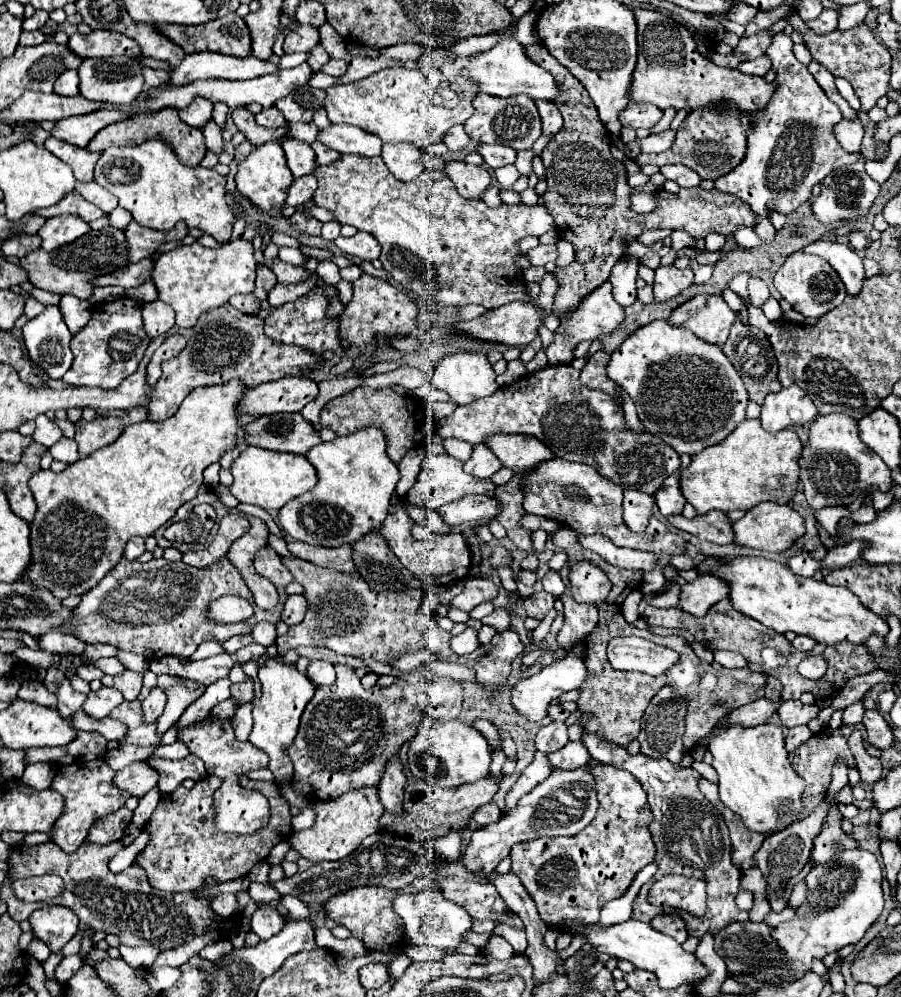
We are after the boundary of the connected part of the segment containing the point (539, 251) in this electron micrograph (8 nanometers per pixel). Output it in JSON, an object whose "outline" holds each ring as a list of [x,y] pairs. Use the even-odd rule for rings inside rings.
{"outline":[[[533,248],[527,252],[533,266],[545,266],[547,262],[557,262],[557,248]]]}

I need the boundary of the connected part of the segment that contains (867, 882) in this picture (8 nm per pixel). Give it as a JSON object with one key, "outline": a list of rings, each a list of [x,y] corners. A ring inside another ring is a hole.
{"outline":[[[867,850],[841,852],[837,864],[813,868],[805,876],[805,882],[809,886],[809,900],[797,910],[795,920],[783,922],[773,930],[773,938],[787,952],[785,960],[791,960],[789,976],[793,978],[807,974],[813,958],[823,958],[829,952],[859,942],[883,910],[883,870],[877,856]]]}

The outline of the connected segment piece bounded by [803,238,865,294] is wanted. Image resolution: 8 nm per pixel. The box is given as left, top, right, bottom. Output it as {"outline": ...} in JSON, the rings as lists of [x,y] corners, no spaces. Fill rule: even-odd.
{"outline":[[[815,240],[807,246],[803,246],[803,250],[807,254],[817,254],[823,256],[841,276],[845,288],[849,294],[857,294],[861,290],[861,284],[865,280],[865,272],[863,272],[863,262],[859,258],[859,254],[847,244],[847,242],[835,242],[835,240]]]}

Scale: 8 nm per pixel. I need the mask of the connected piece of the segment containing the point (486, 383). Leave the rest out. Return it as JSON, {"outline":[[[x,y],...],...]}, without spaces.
{"outline":[[[455,352],[439,358],[433,372],[433,386],[453,396],[455,404],[471,404],[491,396],[499,384],[495,382],[491,362],[485,352]]]}

